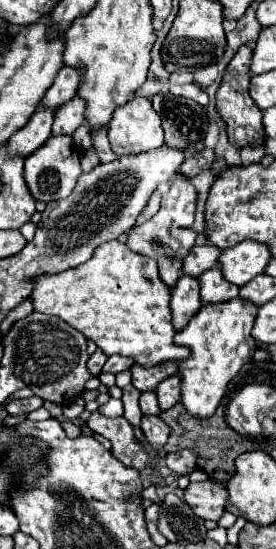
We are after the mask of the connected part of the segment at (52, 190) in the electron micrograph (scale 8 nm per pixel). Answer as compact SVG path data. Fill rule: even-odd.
M57 135L57 137L49 137L45 141L43 147L39 147L33 155L29 155L25 159L25 169L23 169L23 177L25 177L25 183L29 187L29 193L37 199L37 201L57 201L57 199L63 199L67 197L79 175L81 175L81 165L79 165L79 149L75 147L73 139L69 135Z

